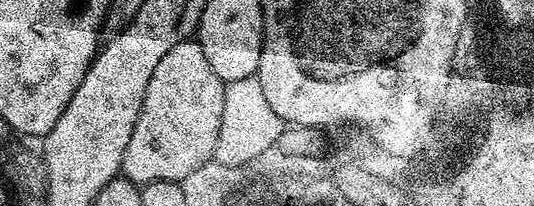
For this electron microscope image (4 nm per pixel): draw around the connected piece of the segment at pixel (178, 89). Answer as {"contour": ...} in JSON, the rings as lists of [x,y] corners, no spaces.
{"contour":[[[186,40],[175,44],[163,60],[155,67],[155,76],[151,76],[151,84],[147,84],[147,92],[143,96],[143,108],[135,120],[135,128],[131,132],[131,140],[127,140],[127,148],[123,152],[120,173],[134,184],[147,182],[179,182],[184,180],[197,168],[214,161],[215,144],[219,140],[219,132],[225,115],[226,83],[215,76],[215,68],[207,62],[200,42]]]}

